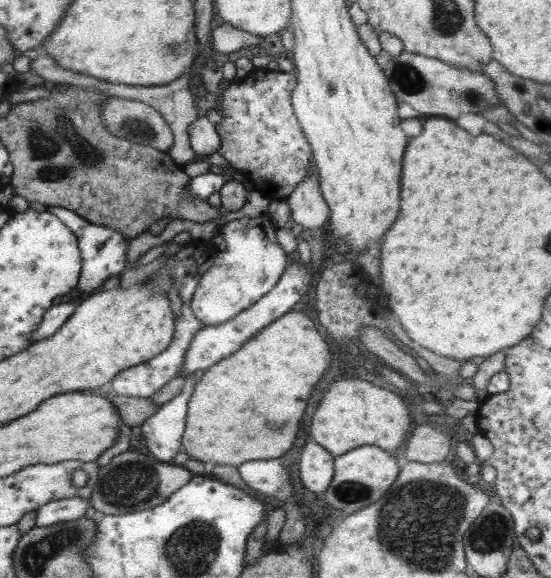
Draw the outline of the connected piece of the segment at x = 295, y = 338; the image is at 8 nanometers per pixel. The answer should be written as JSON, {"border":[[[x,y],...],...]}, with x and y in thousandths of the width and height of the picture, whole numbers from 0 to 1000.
{"border":[[[530,535],[475,567],[457,587],[396,628],[368,640],[339,701],[336,747],[330,754],[330,780],[345,792],[387,804],[432,808],[439,799],[461,794],[512,791],[534,766],[541,735],[559,704],[559,687],[570,666],[588,652],[599,635],[601,614],[570,559],[548,540]]]}

